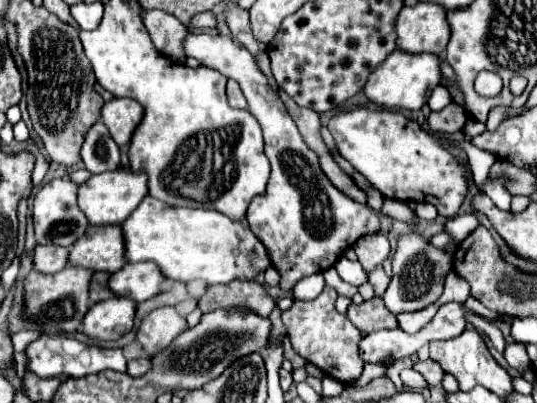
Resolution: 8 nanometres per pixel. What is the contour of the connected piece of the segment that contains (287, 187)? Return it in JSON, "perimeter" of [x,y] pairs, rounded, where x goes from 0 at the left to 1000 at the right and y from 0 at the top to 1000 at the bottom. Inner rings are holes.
{"perimeter":[[[350,82],[343,97],[343,136],[372,151],[380,166],[410,176],[417,191],[443,201],[462,251],[462,275],[480,295],[492,325],[492,375],[507,429],[495,474],[469,494],[458,543],[473,583],[495,613],[507,663],[521,677],[518,712],[525,722],[544,722],[559,692],[607,672],[670,588],[693,583],[708,568],[700,524],[633,479],[611,449],[596,419],[588,380],[559,340],[555,315],[536,285],[529,256],[499,211],[495,186],[484,176],[462,122],[417,87],[395,92],[380,82]]]}

